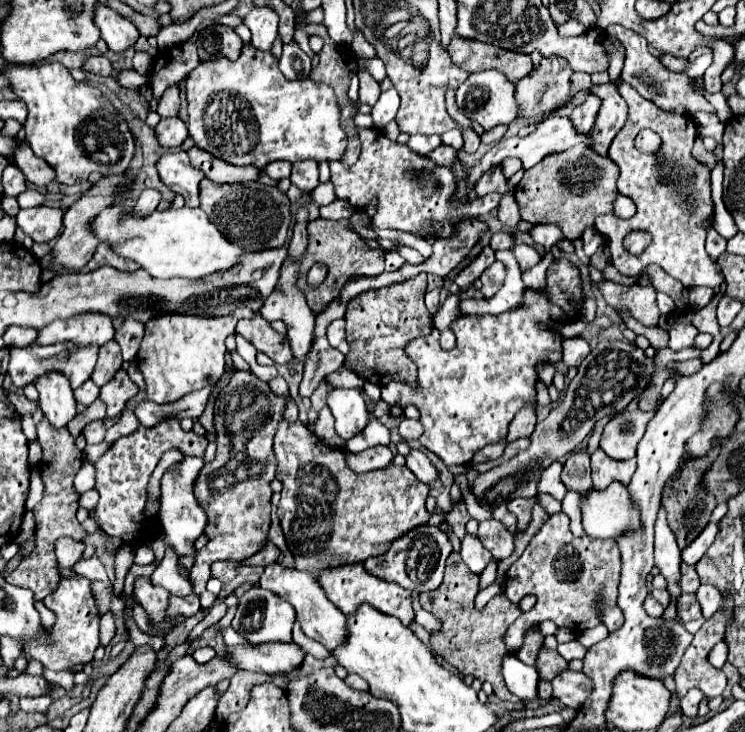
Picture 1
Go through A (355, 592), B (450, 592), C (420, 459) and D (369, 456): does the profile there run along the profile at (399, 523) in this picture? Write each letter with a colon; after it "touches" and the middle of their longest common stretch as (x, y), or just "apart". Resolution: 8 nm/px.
A: touches (343, 565)
B: apart
C: touches (415, 475)
D: touches (361, 472)

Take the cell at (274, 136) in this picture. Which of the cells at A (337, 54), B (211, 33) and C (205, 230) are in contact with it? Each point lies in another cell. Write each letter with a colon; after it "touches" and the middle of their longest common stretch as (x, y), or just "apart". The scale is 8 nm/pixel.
A: touches (340, 112)
B: touches (226, 57)
C: apart

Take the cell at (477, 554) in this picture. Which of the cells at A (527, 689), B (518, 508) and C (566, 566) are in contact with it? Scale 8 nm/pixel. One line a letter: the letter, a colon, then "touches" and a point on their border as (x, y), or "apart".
A: apart
B: apart
C: apart

